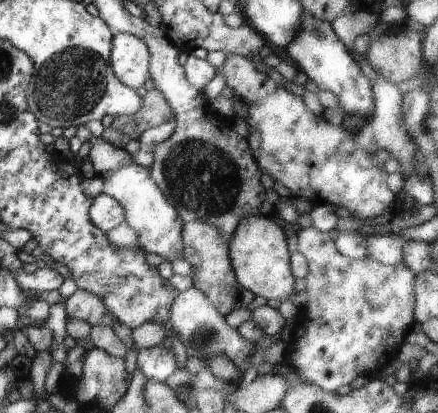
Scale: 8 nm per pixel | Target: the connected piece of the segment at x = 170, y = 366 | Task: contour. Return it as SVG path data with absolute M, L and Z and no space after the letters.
M163 345L138 349L137 367L145 374L147 379L165 382L177 370L177 358L171 348Z

